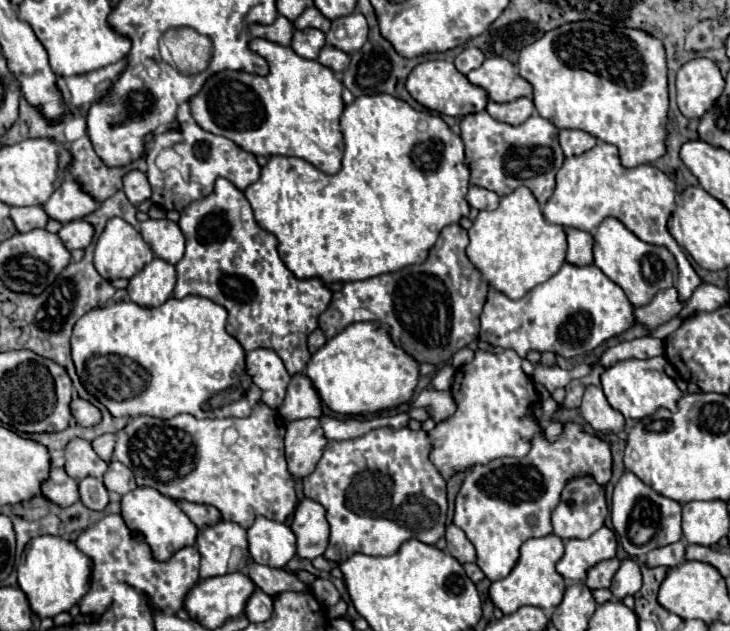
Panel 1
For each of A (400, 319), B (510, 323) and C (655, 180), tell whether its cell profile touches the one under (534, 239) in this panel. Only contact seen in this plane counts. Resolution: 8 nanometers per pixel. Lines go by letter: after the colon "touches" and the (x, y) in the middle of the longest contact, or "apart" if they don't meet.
A: touches (474, 263)
B: touches (530, 290)
C: touches (549, 221)

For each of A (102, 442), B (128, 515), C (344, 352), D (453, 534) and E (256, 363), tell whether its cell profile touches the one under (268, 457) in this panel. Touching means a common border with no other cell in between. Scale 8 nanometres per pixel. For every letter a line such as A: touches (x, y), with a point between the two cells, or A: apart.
A: touches (114, 445)
B: touches (159, 492)
C: apart
D: apart
E: touches (269, 407)

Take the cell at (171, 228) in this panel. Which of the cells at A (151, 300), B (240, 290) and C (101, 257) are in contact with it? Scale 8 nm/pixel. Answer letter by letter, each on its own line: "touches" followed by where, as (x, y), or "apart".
A: touches (165, 260)
B: touches (184, 243)
C: touches (146, 242)

